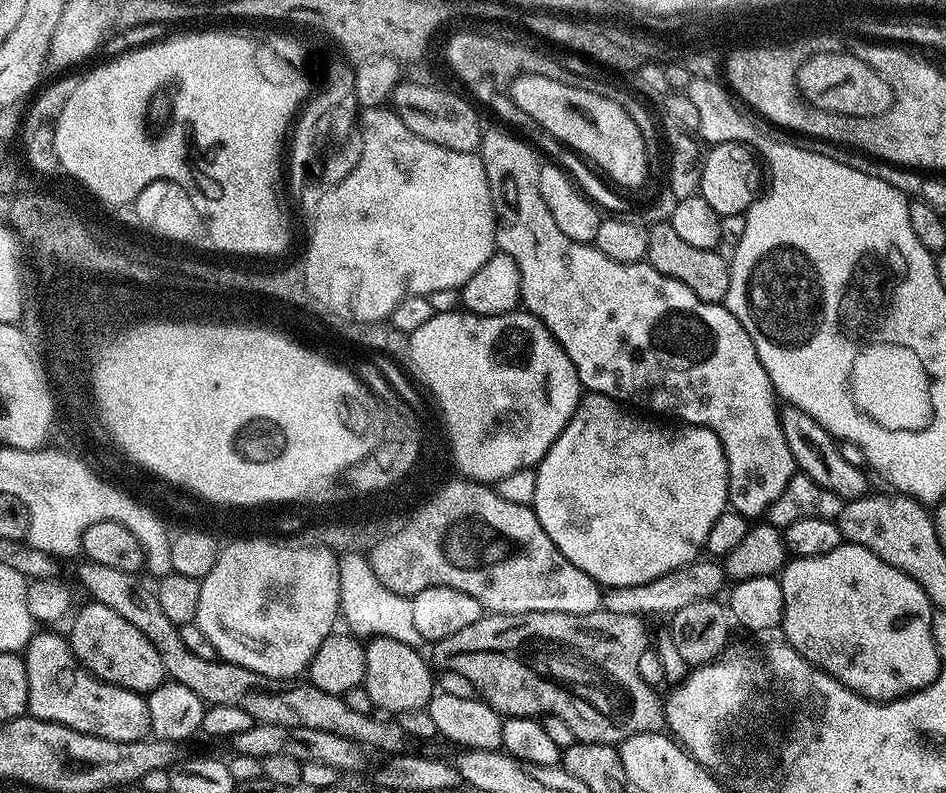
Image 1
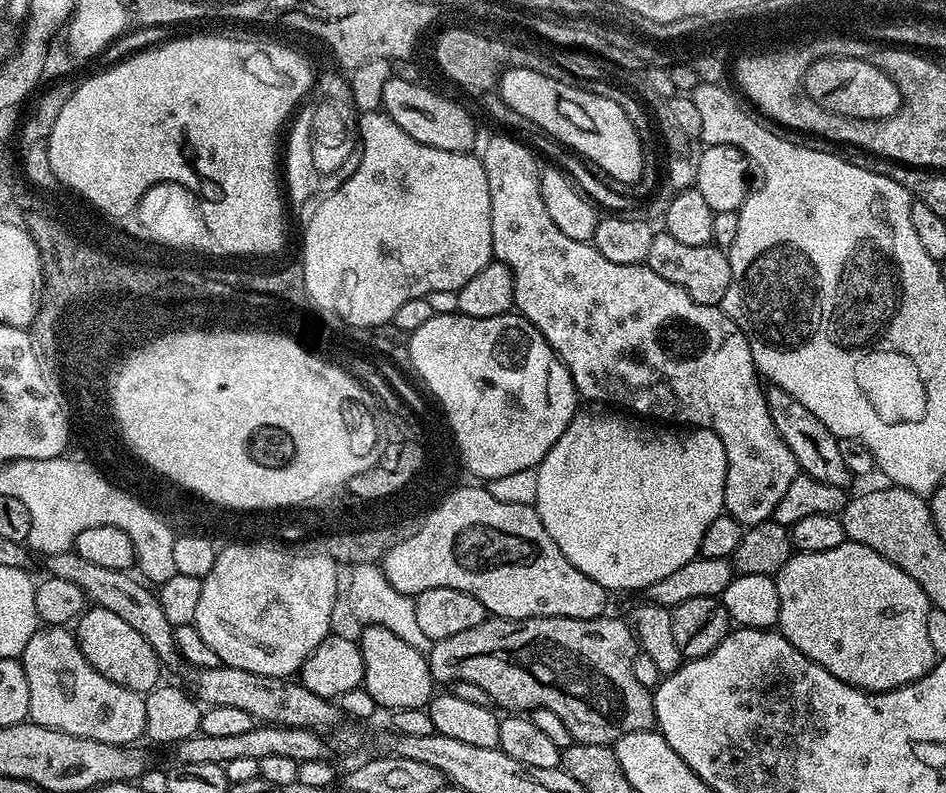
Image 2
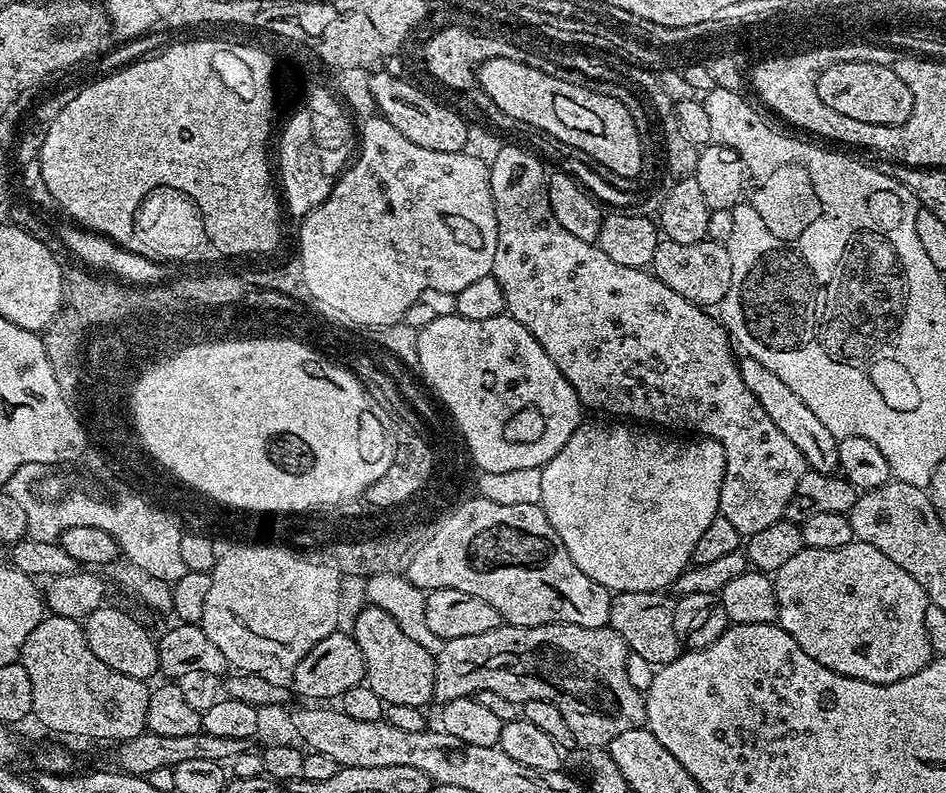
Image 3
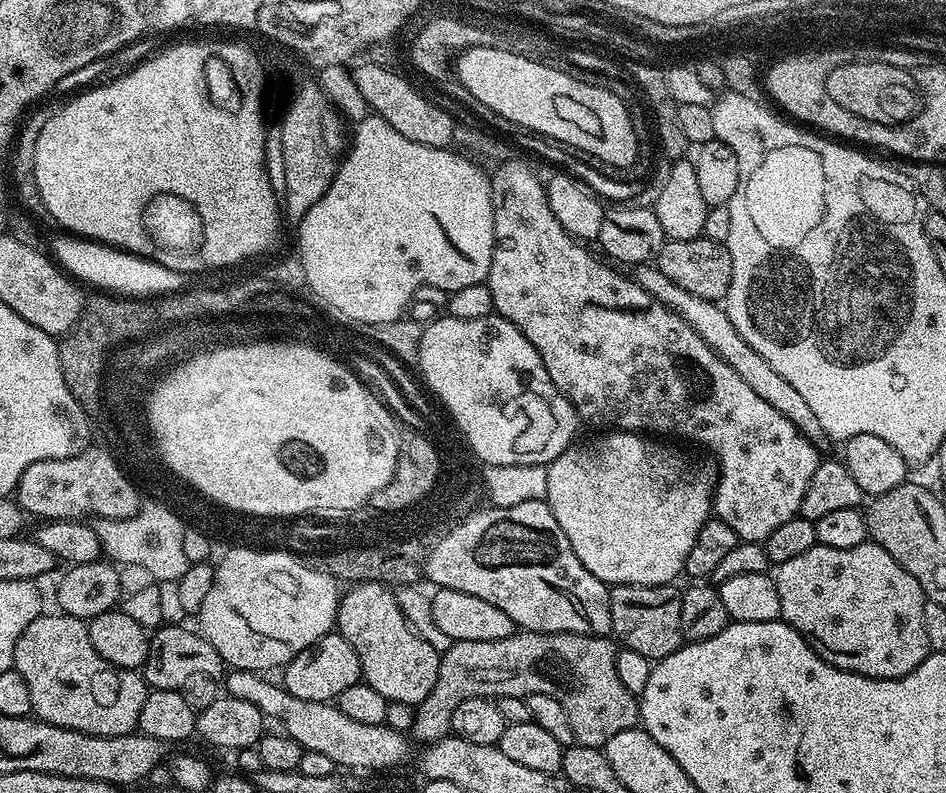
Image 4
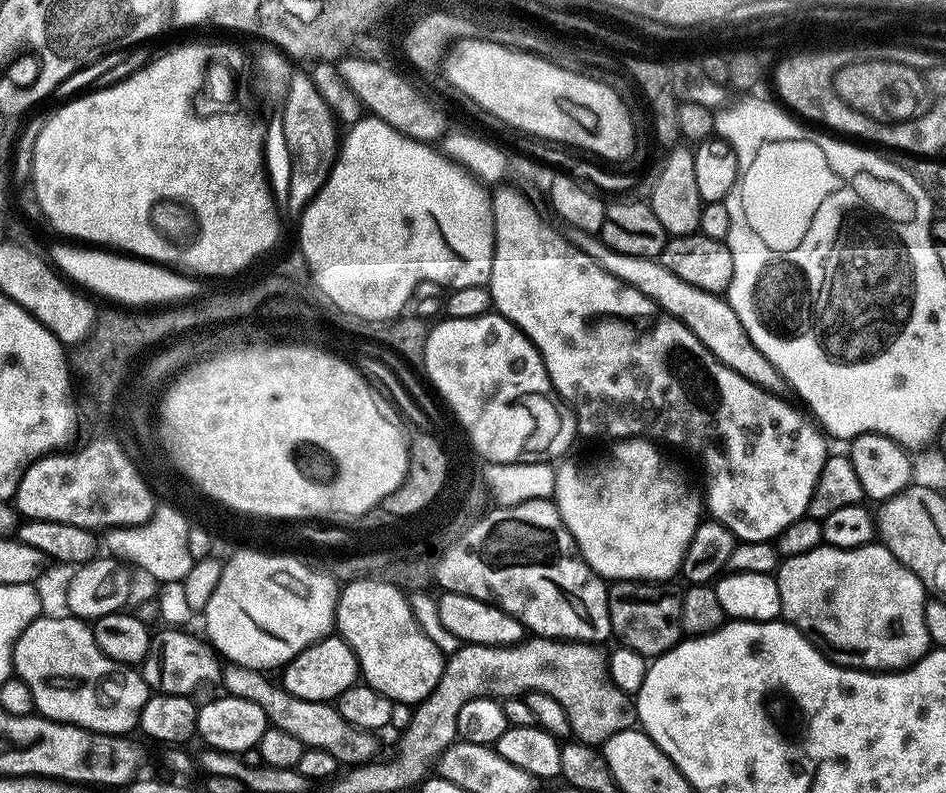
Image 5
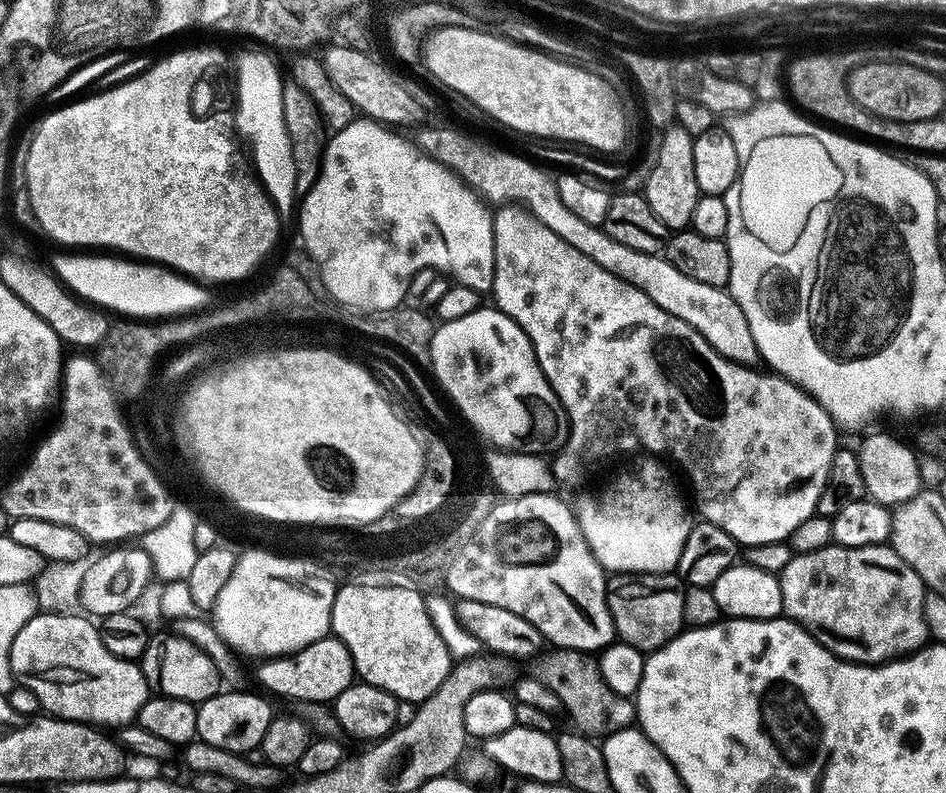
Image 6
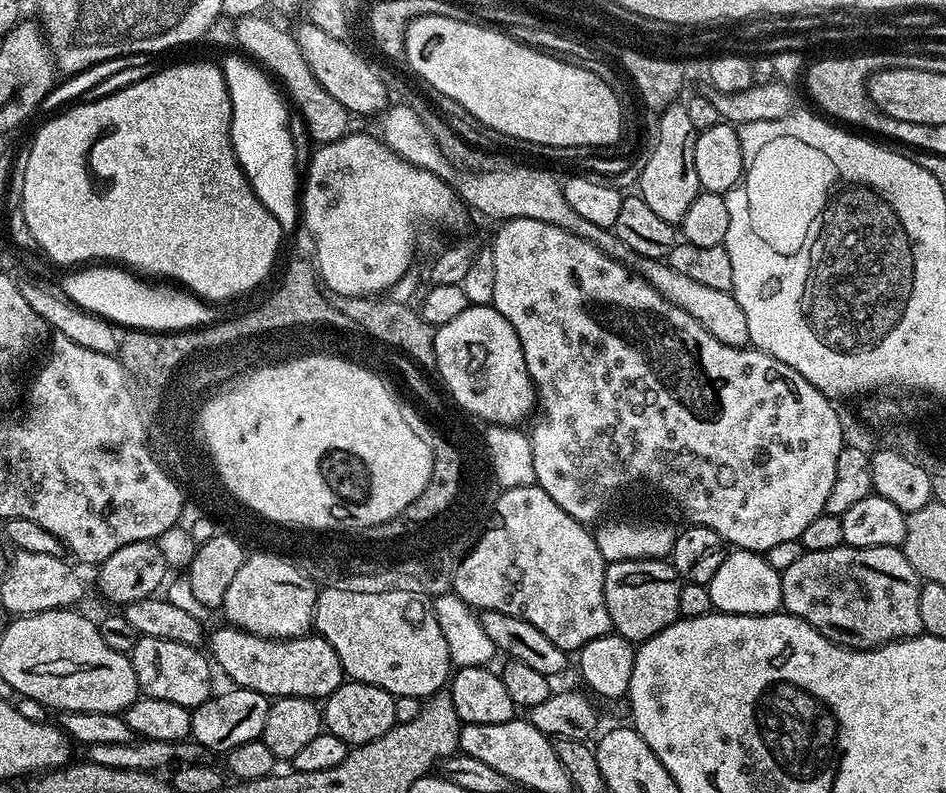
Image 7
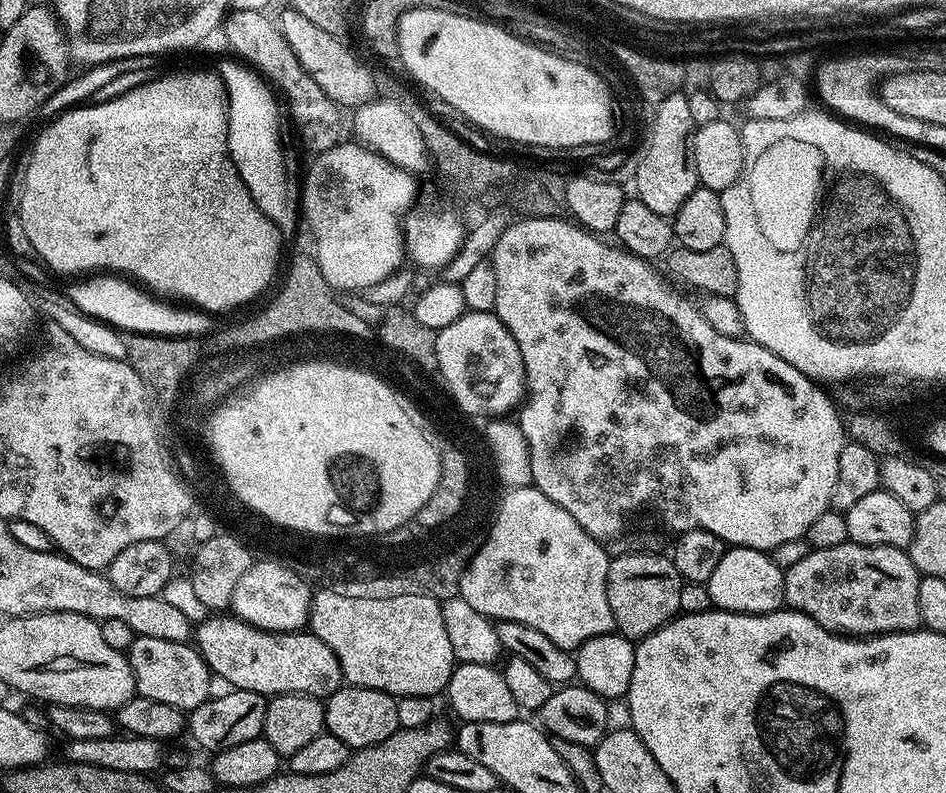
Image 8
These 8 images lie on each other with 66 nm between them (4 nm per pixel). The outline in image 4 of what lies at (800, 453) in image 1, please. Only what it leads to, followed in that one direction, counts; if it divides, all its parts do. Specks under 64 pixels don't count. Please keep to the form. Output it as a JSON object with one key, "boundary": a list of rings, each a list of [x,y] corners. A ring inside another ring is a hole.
{"boundary":[[[640,266],[635,272],[636,283],[651,293],[653,299],[662,301],[673,312],[679,312],[696,333],[735,370],[738,378],[742,378],[742,382],[746,382],[746,386],[750,386],[750,390],[758,394],[758,398],[766,398],[766,402],[770,402],[783,416],[790,418],[790,422],[794,422],[797,430],[809,440],[820,442],[820,439],[825,439],[824,428],[818,422],[814,410],[810,410],[806,398],[802,398],[802,394],[798,394],[798,390],[794,390],[794,386],[790,386],[790,382],[786,382],[786,378],[782,378],[782,374],[778,374],[778,370],[774,370],[774,366],[770,366],[770,362],[766,362],[766,358],[762,358],[762,354],[758,354],[758,350],[754,350],[754,346],[750,346],[750,342],[742,338],[742,334],[738,334],[734,322],[717,301],[703,300],[682,290],[682,286],[674,286],[674,282],[670,282],[670,278],[663,276],[655,266]]]}

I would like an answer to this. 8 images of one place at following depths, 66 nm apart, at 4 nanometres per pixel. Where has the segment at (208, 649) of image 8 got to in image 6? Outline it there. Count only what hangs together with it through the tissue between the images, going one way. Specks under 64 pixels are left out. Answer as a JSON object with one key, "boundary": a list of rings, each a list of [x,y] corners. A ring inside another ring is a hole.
{"boundary":[[[331,634],[325,636],[323,640],[292,653],[291,656],[268,658],[263,663],[264,665],[257,670],[256,676],[260,679],[259,687],[265,693],[273,692],[276,696],[305,700],[308,704],[326,703],[327,705],[329,702],[334,702],[338,694],[342,694],[342,690],[346,690],[354,683],[354,669],[350,654],[344,643]]]}

